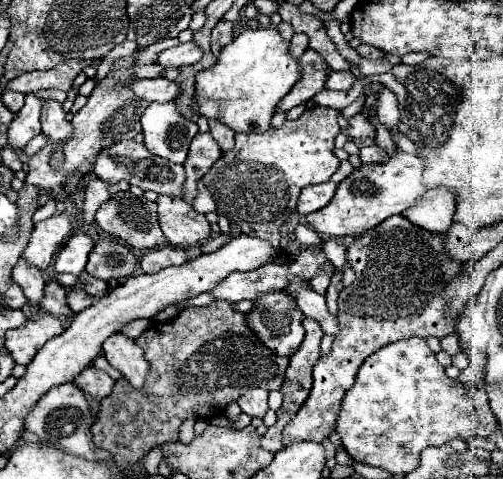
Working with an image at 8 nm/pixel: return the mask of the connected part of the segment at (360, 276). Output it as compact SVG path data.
M401 215L389 217L381 225L355 237L347 247L347 261L357 279L339 293L337 321L341 333L335 337L331 353L319 357L313 367L313 389L303 407L283 429L285 447L293 441L321 443L329 437L341 411L343 393L353 387L359 367L371 353L401 339L425 339L431 335L441 339L453 333L453 329L457 331L459 317L447 317L445 287L463 271L463 265L449 259L443 247L443 235L419 229Z

